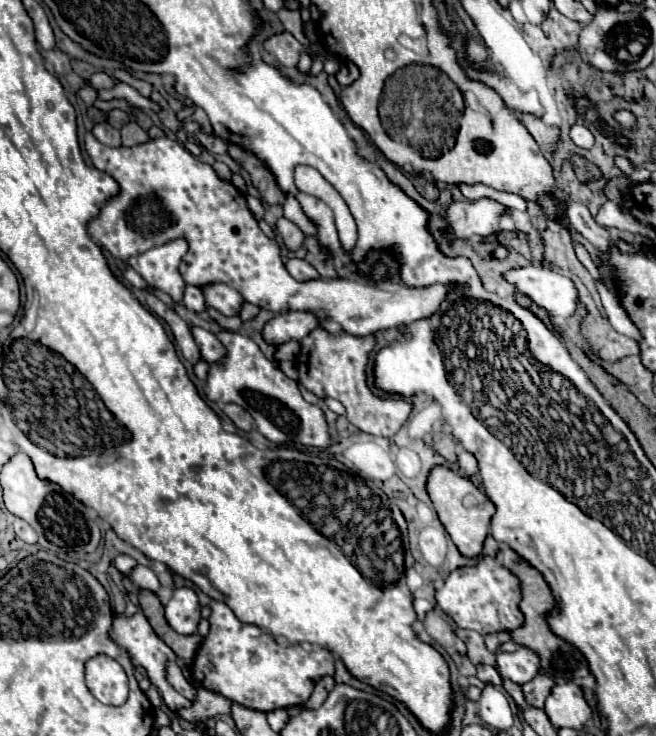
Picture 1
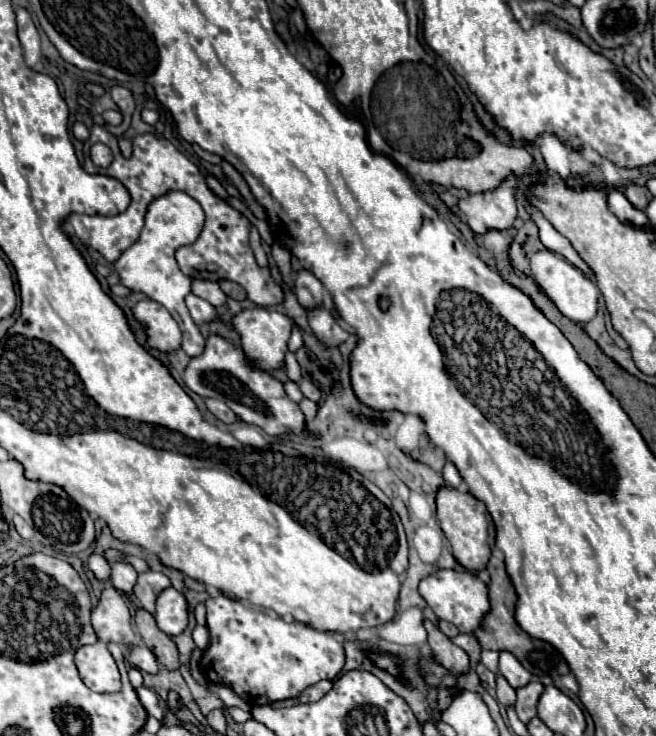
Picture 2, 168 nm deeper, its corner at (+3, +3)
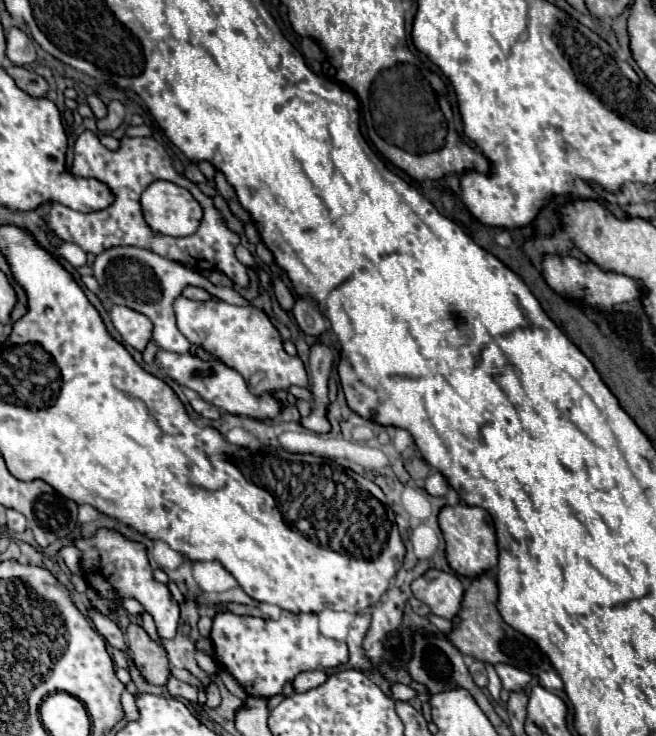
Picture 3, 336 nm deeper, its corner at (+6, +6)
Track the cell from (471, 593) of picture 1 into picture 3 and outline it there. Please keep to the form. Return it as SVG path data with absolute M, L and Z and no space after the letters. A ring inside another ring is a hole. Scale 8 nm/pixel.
M434 568L412 582L412 592L418 600L430 606L432 614L448 620L460 612L460 602L464 596L462 582L454 574Z

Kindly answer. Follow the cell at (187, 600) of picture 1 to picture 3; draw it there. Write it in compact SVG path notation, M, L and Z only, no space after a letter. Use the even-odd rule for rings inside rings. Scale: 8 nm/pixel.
M100 530L92 538L78 540L76 546L84 552L82 568L86 574L86 582L98 594L112 598L116 604L122 604L124 596L134 596L152 614L160 638L174 638L176 636L176 628L178 628L178 620L180 620L180 606L172 598L168 586L154 580L152 568L150 568L147 553L142 544L130 542L130 540L122 538L120 534L114 534L108 530Z

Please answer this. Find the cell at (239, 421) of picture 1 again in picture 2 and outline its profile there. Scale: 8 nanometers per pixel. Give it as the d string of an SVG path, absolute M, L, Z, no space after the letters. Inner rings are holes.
M205 399L205 405L223 423L235 423L237 421L237 415L223 401L219 401L219 399Z

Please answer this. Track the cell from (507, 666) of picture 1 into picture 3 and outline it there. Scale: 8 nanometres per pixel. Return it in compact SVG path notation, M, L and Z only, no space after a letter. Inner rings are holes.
M498 664L498 666L496 666L496 672L498 672L500 680L502 680L502 686L504 686L506 690L510 690L510 692L520 692L520 690L524 690L526 684L528 684L530 678L532 678L528 672L518 670L518 668L514 668L514 666L508 666L508 664Z

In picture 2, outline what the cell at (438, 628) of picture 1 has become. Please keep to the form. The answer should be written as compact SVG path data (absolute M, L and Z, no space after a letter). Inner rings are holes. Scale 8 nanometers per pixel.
M425 621L423 623L425 629L427 629L427 643L433 651L433 659L443 665L451 675L461 675L461 673L467 673L469 671L469 657L467 653L457 647L447 635L443 635L435 623L431 621Z

